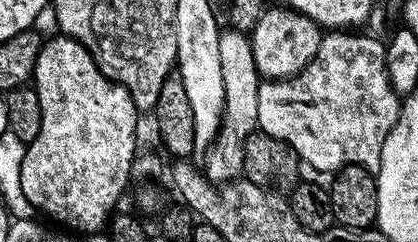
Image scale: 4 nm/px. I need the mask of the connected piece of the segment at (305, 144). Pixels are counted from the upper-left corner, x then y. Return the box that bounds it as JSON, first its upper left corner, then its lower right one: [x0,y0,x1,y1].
[258,30,402,174]

